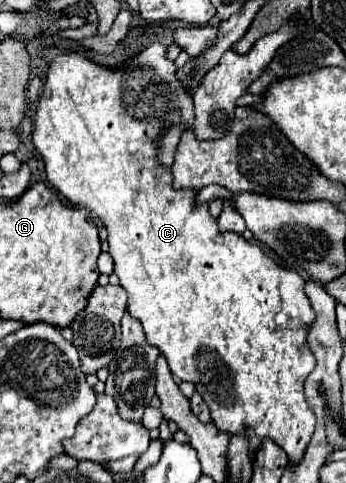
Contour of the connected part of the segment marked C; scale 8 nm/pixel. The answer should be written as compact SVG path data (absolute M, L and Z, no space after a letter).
M159 42L147 44L137 54L137 68L133 66L133 62L129 62L129 66L121 64L117 68L107 68L107 66L101 66L97 62L91 62L81 52L59 50L55 46L41 48L39 56L45 60L47 72L45 72L43 96L39 98L37 114L35 114L35 130L33 130L33 138L31 138L33 146L43 156L45 174L47 174L47 180L51 182L51 186L57 188L71 204L77 204L77 206L85 204L91 212L97 214L97 218L109 230L109 254L113 256L115 274L119 276L119 284L127 290L129 314L141 322L149 344L157 346L165 354L171 372L179 380L195 382L195 388L205 398L205 402L209 404L213 424L219 430L225 430L229 434L243 432L249 438L251 452L257 450L257 446L261 444L263 438L271 438L275 444L279 444L287 452L289 460L297 462L301 458L305 446L309 444L313 430L315 430L315 416L309 410L309 406L305 402L305 394L303 394L303 382L305 382L307 374L315 368L315 356L311 354L311 350L305 342L307 330L315 318L315 312L313 312L313 308L311 308L311 304L303 292L305 280L297 272L277 266L257 244L247 242L243 236L239 236L235 232L219 232L217 220L209 214L209 206L197 204L197 192L199 190L191 190L191 188L175 190L173 188L173 176L171 176L169 166L163 166L157 160L157 156L159 156L157 138L159 138L159 132L163 132L163 128L167 128L167 124L183 124L185 130L191 128L195 122L195 112L193 112L193 96L187 90L187 82L183 76L179 76L175 62L167 58L167 48Z

